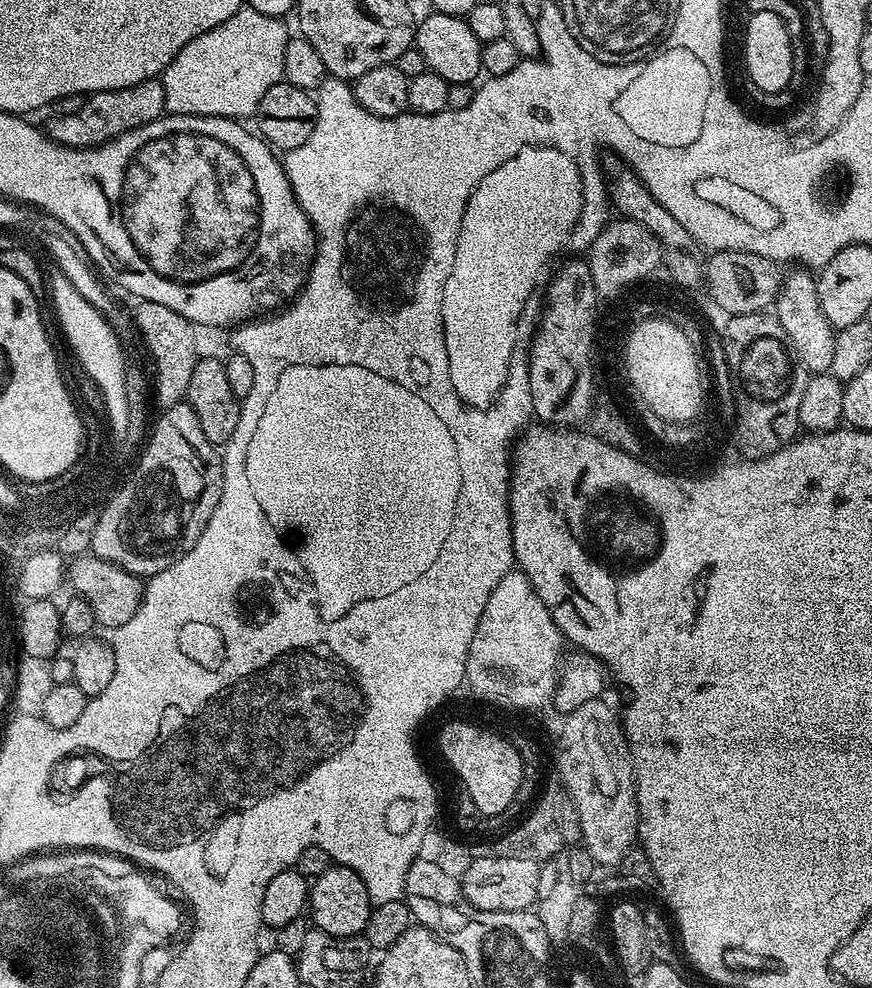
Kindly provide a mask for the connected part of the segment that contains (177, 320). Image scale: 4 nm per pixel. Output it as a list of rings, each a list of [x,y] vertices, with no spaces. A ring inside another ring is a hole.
[[[140,300],[134,310],[134,328],[144,339],[148,352],[152,355],[152,364],[156,367],[156,400],[160,406],[179,404],[188,395],[190,374],[194,374],[194,366],[198,359],[196,353],[197,329],[182,314],[170,310],[170,306],[162,306],[158,302]]]

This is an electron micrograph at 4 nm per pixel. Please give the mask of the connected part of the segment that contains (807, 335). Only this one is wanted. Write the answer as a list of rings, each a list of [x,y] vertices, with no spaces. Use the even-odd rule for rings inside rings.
[[[808,270],[792,271],[796,272],[790,273],[789,276],[787,273],[783,277],[781,290],[776,296],[774,315],[779,320],[782,330],[786,330],[788,343],[799,367],[809,368],[807,371],[812,374],[824,374],[828,372],[830,361],[834,358],[836,332],[826,314],[822,314],[816,289],[817,277]]]

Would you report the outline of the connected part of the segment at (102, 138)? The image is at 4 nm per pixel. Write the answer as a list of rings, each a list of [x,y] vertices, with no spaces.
[[[159,79],[147,80],[118,90],[91,93],[85,99],[82,110],[78,110],[78,114],[48,121],[46,131],[49,140],[56,140],[68,148],[96,148],[113,140],[115,136],[154,122],[165,115],[165,112],[166,90],[163,83]]]

